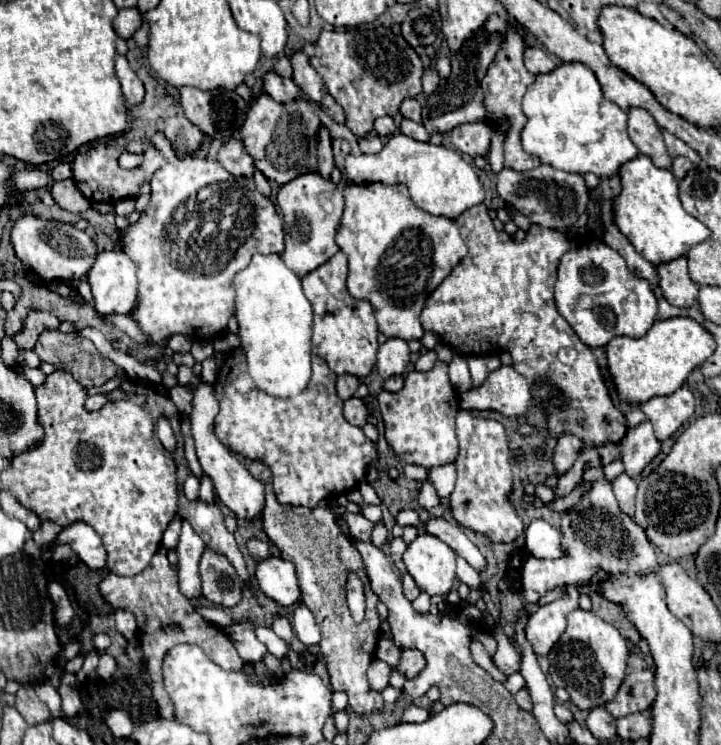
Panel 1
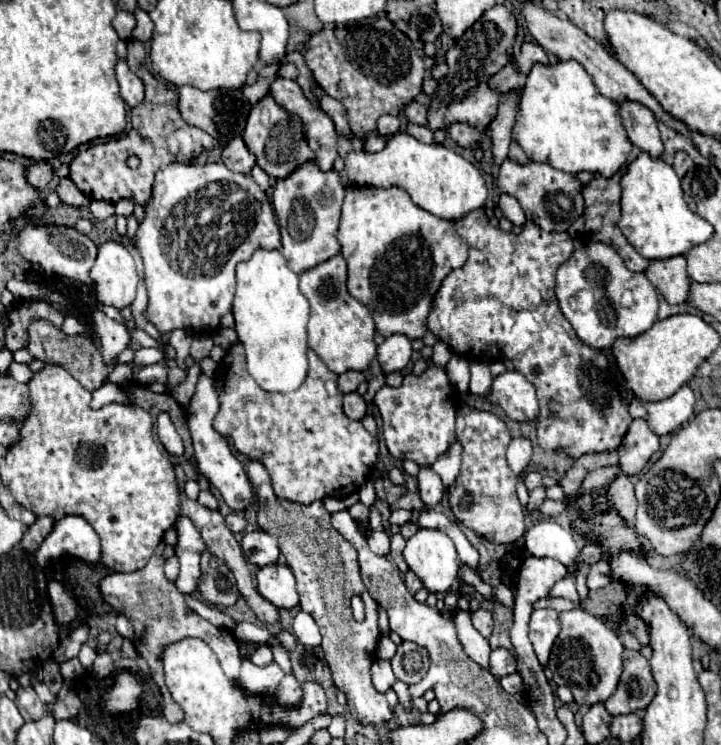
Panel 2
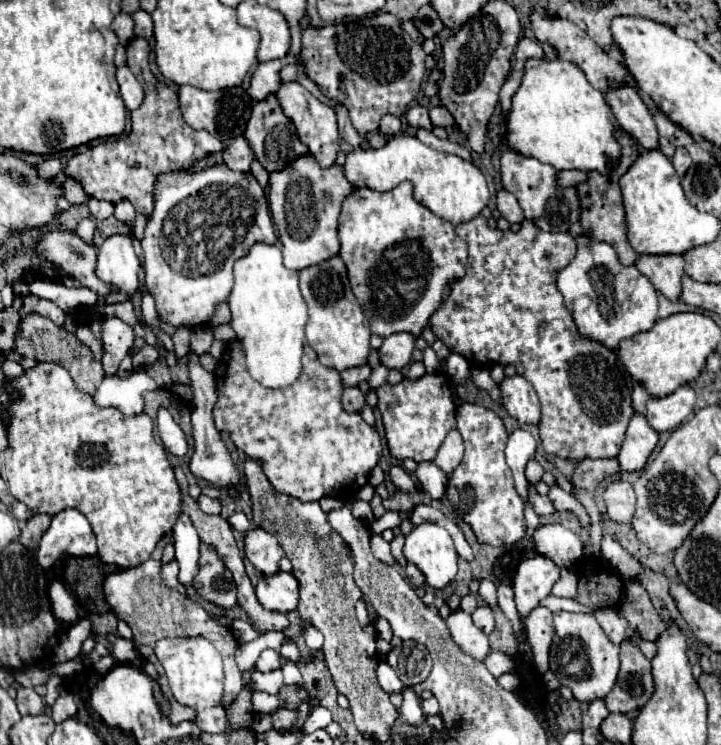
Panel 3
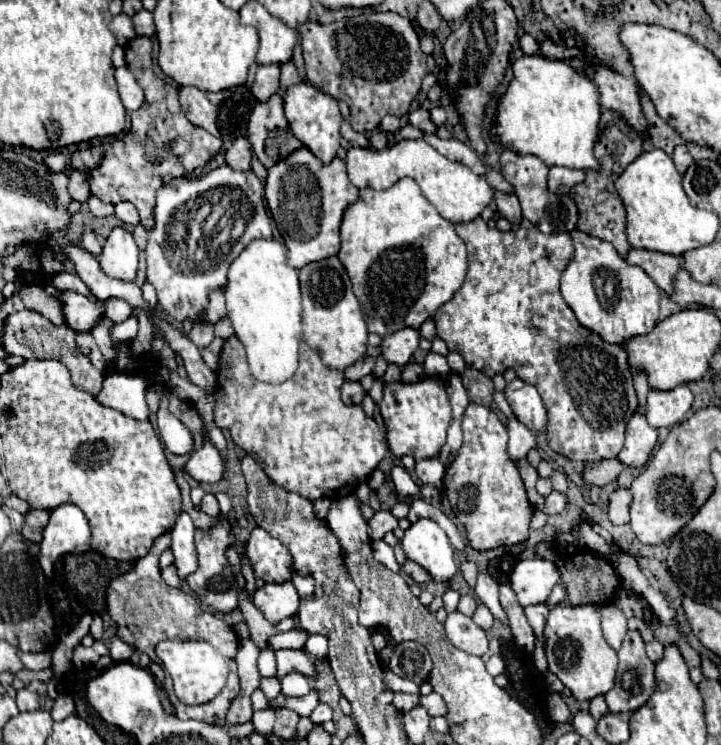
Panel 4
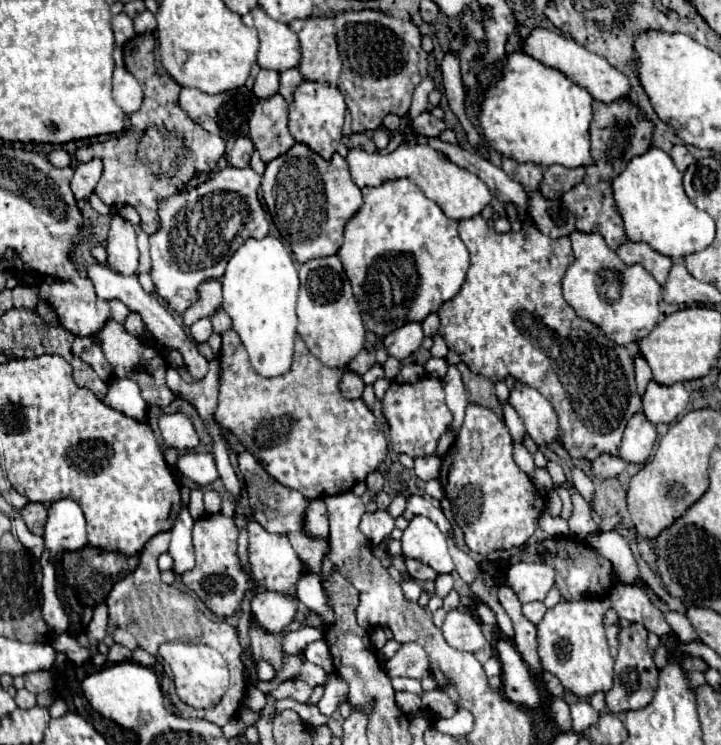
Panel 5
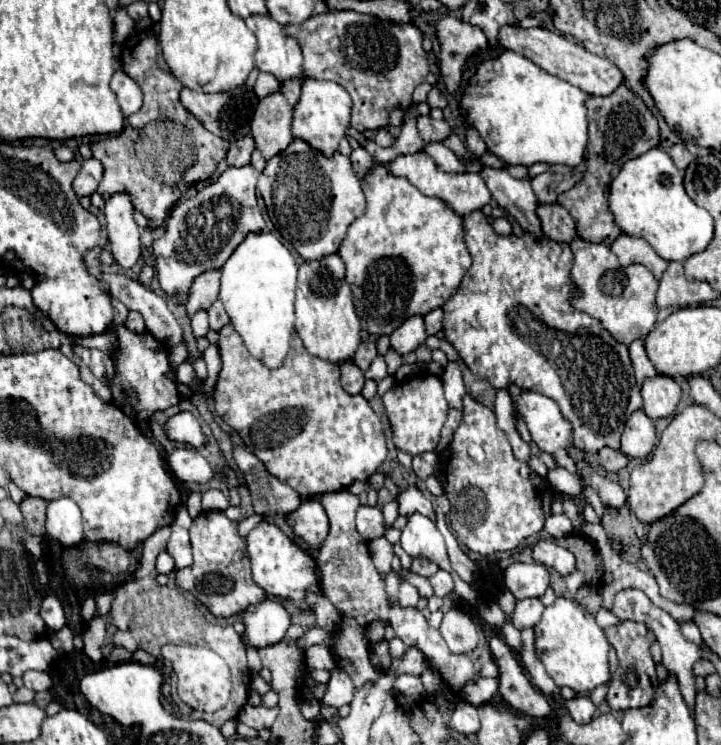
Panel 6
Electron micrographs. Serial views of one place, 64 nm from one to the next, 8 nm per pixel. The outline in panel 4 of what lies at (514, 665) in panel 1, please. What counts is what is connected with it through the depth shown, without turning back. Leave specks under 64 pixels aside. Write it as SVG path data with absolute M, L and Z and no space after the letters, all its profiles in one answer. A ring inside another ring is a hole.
M490 656L490 660L486 662L486 670L488 670L492 676L504 674L504 672L506 672L506 660L504 660L502 656Z

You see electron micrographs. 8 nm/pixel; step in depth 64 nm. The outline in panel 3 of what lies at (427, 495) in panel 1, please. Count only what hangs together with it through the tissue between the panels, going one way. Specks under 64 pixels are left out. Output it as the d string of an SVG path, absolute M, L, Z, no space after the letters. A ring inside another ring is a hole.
M420 462L416 468L416 478L430 500L440 500L444 496L448 476L434 462Z

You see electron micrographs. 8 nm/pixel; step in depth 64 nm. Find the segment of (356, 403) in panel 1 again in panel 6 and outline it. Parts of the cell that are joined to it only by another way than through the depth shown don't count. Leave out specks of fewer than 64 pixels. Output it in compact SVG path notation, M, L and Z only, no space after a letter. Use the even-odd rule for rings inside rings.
M352 360L342 362L340 364L340 370L342 370L344 390L346 392L352 392L352 394L360 394L362 392L362 386L364 386L364 372Z

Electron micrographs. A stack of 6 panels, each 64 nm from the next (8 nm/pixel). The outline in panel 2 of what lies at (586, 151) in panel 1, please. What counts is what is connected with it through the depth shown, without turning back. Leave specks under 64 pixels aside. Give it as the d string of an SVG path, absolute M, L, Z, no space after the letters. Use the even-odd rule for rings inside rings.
M576 60L532 66L520 94L512 140L522 146L530 160L546 162L568 174L586 170L606 178L614 176L632 152L618 106L596 90L592 78Z

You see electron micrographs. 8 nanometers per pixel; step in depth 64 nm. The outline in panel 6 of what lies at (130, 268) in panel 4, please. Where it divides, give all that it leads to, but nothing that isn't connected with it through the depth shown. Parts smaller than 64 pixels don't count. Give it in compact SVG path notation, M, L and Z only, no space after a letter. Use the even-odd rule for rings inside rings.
M118 192L106 200L104 208L108 240L116 264L132 268L140 256L140 226L134 220L130 194Z

